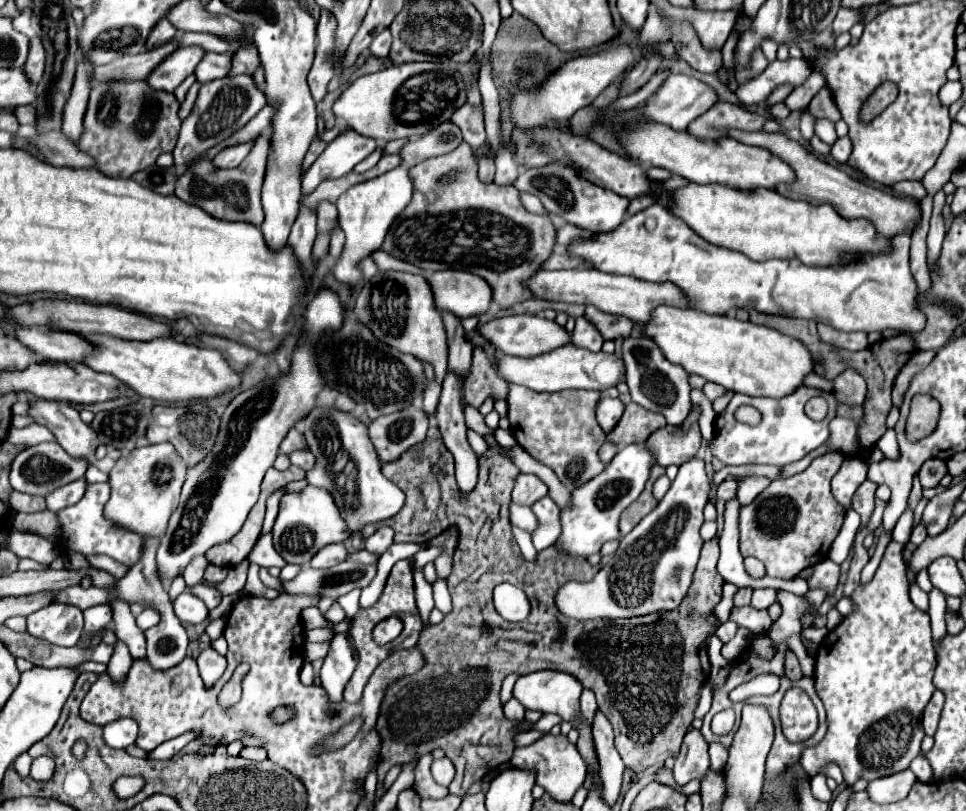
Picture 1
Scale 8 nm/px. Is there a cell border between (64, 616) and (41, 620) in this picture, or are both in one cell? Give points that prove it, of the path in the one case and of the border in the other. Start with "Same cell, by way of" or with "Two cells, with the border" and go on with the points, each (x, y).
Same cell, by way of (55, 623)

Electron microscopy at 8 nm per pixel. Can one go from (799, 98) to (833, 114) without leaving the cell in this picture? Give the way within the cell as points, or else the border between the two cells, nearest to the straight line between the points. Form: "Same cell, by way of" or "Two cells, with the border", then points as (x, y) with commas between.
Two cells, with the border (808, 108), (810, 106), (810, 103), (812, 102), (812, 99), (814, 99), (814, 97), (820, 92), (820, 89), (822, 89), (822, 87), (825, 86)

